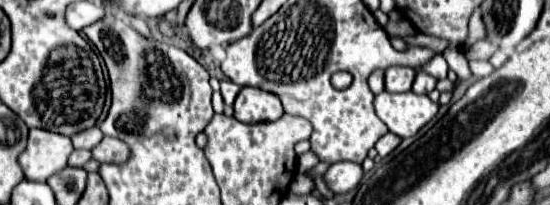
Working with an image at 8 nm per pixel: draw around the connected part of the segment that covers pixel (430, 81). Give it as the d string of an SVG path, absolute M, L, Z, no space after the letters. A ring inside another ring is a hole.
M420 72L412 84L412 92L416 92L416 94L430 94L434 88L436 88L436 78L432 78L424 72Z

